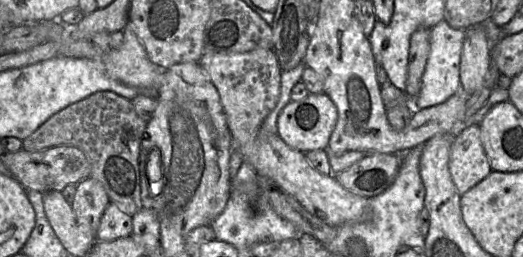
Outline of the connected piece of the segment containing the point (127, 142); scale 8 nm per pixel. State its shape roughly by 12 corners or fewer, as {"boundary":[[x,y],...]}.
{"boundary":[[97,91],[51,116],[22,149],[80,149],[110,201],[143,208],[147,122]]}

